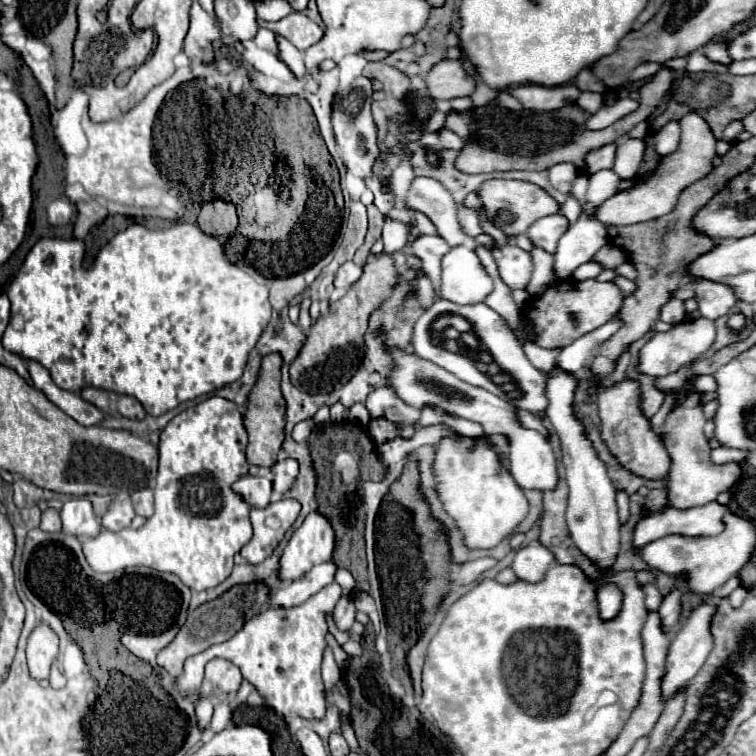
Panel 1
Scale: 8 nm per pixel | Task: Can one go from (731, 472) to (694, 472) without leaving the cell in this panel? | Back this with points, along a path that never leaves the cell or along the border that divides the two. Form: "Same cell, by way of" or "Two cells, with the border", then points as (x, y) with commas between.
Same cell, by way of (713, 477)

